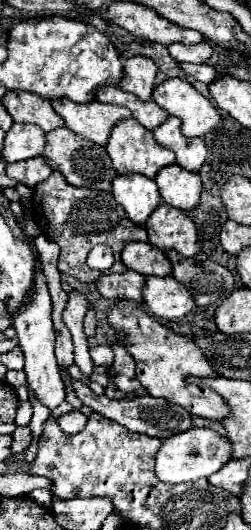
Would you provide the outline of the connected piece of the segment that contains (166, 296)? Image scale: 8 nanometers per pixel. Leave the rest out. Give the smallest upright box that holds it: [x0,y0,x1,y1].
[144,275,196,321]

